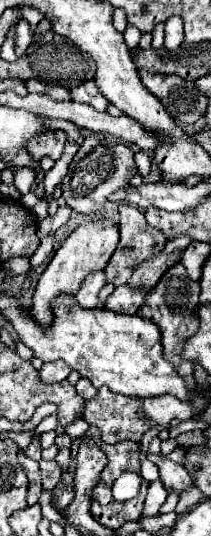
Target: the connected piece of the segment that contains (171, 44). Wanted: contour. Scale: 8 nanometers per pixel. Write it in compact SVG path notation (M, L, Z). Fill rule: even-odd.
M171 17L165 25L165 49L171 53L182 44L184 38L183 21L179 17Z

